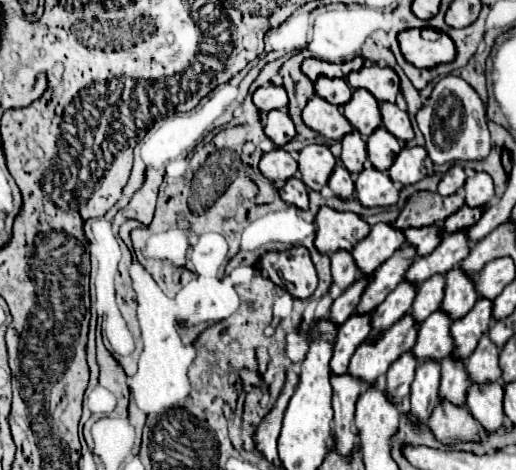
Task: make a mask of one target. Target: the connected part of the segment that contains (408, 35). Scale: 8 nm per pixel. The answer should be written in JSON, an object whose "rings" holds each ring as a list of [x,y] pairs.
{"rings":[[[410,28],[398,34],[400,50],[404,58],[418,68],[432,68],[442,62],[450,62],[456,56],[454,42],[442,32],[438,40],[430,42],[420,36],[418,28]]]}

